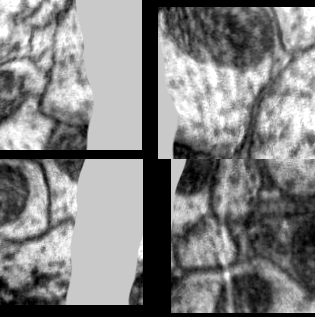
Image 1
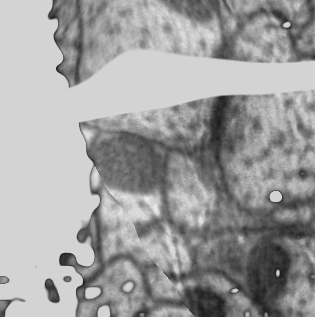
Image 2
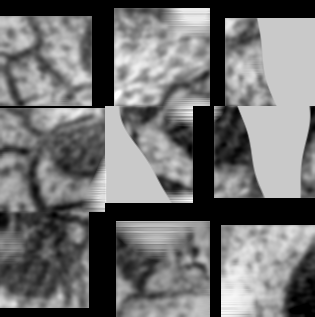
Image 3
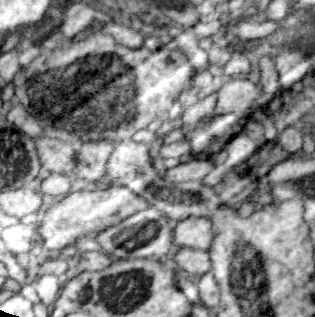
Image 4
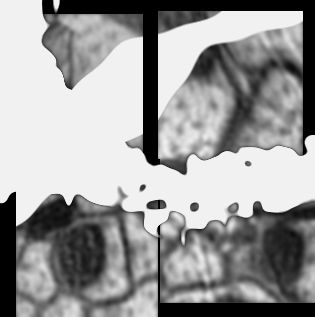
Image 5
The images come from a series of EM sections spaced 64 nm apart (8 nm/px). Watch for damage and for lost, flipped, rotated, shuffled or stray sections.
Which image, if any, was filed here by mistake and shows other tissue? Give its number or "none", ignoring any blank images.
4

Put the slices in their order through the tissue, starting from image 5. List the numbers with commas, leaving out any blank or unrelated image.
5, 2, 1, 3

